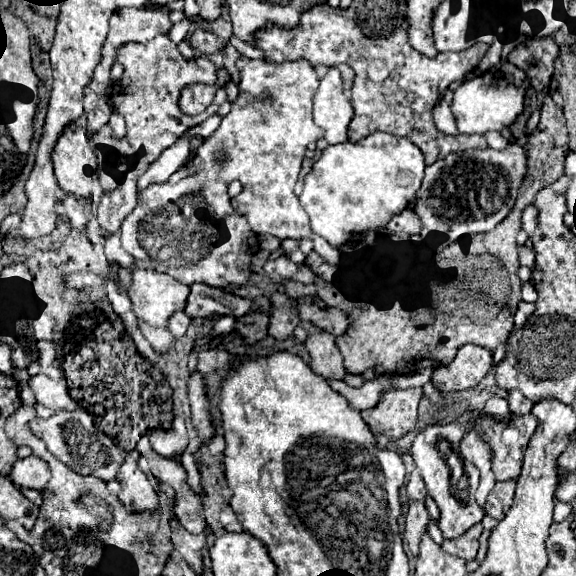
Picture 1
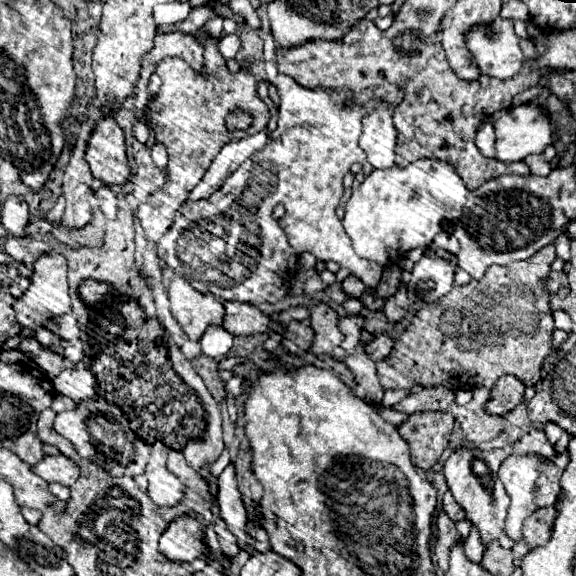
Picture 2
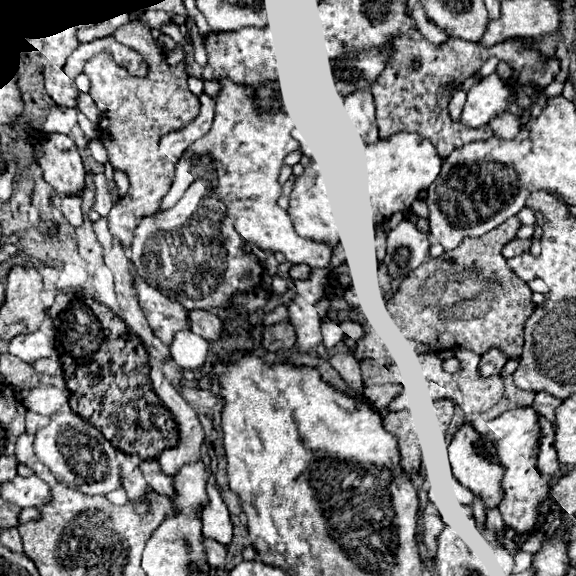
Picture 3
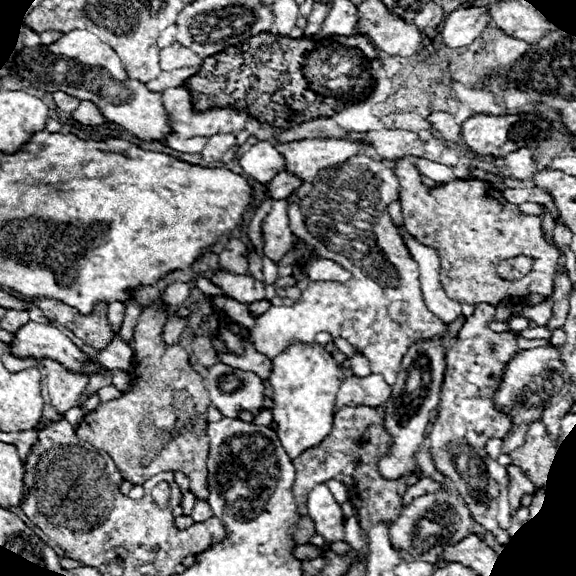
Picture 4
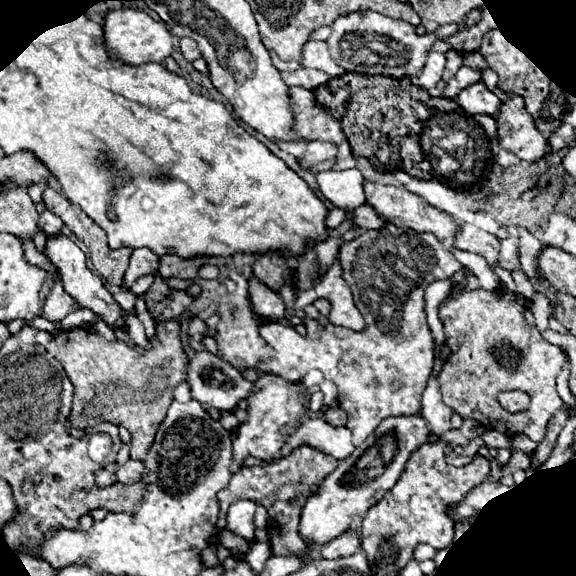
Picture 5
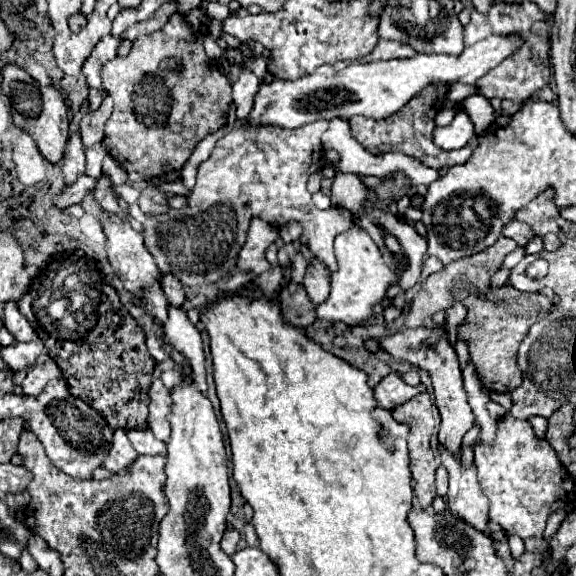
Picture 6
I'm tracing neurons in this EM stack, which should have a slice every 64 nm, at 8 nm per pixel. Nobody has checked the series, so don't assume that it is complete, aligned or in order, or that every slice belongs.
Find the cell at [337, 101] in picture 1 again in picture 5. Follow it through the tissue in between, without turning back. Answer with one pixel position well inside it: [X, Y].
[315, 433]

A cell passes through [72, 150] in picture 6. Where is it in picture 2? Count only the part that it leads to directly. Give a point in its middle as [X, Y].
[104, 194]

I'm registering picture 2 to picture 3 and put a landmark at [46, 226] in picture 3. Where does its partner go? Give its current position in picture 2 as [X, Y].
[75, 209]

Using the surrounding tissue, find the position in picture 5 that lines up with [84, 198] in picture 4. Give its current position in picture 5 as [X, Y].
[165, 143]

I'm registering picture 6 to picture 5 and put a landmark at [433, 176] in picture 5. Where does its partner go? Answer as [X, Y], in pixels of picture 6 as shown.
[105, 293]

